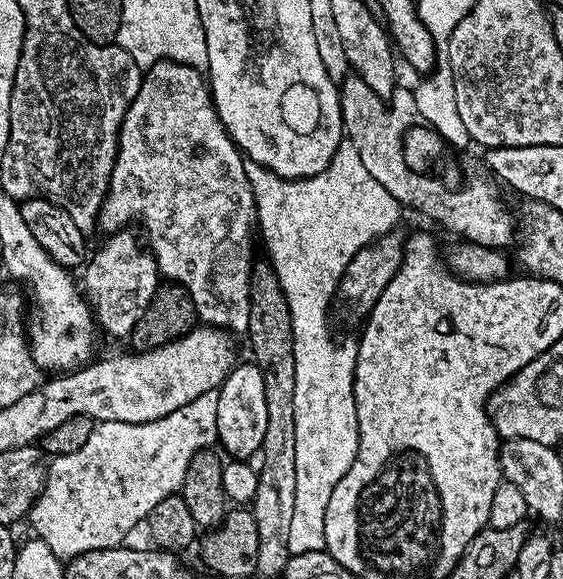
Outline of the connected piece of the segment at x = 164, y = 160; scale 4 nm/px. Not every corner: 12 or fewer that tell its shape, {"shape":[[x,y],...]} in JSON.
{"shape":[[143,74],[99,228],[248,332],[256,196],[205,74]]}

